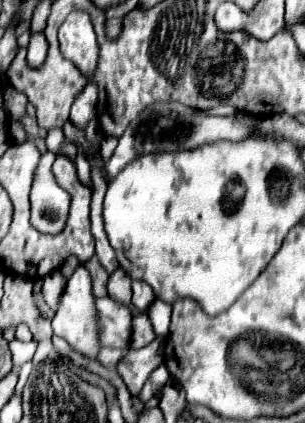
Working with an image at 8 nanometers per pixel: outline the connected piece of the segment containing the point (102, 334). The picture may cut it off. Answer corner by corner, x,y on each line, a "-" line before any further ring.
97,298
97,330
101,346
129,350
131,338
131,312
113,298

